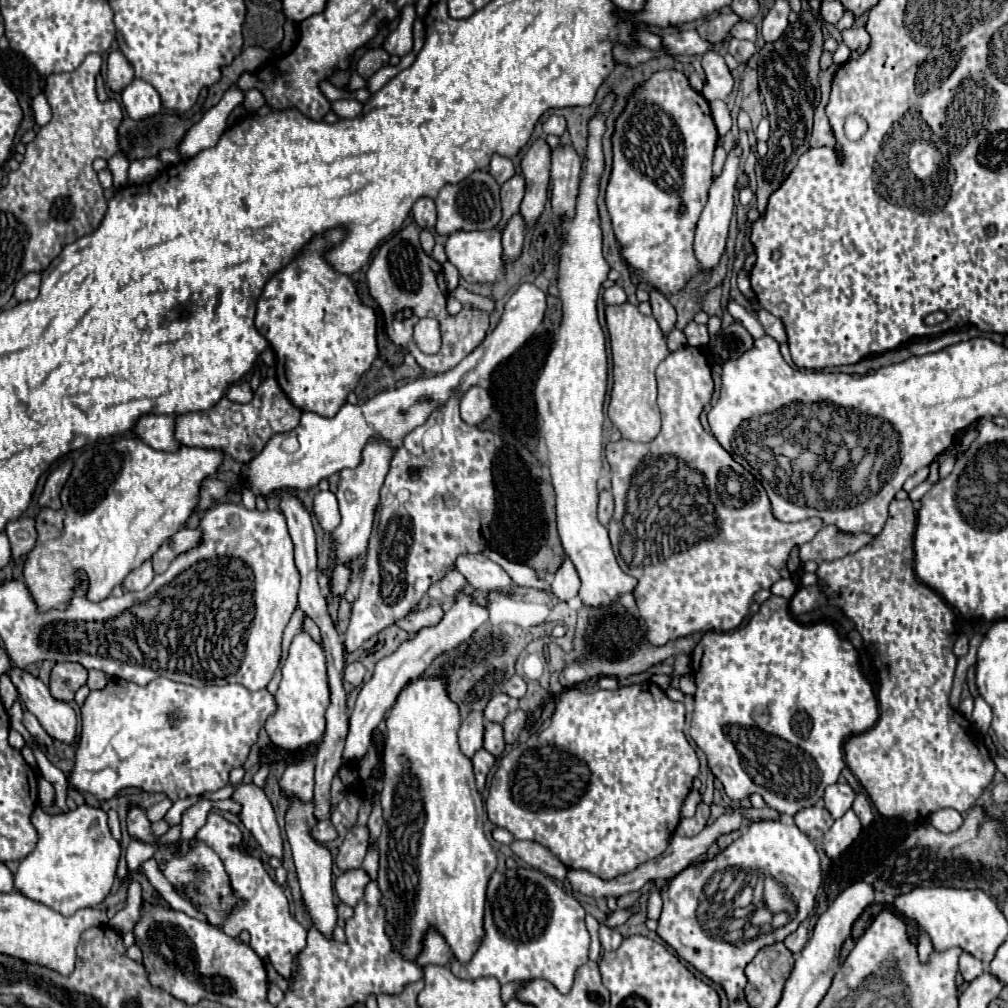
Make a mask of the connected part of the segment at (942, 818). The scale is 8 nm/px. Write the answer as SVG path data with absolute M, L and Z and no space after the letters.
M952 808L938 810L938 812L934 812L930 816L930 824L934 828L938 828L940 832L954 832L954 830L958 830L962 826L962 822L964 822L962 814L956 812L956 810L952 810Z

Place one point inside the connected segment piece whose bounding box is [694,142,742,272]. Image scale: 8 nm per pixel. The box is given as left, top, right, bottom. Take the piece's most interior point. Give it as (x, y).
(712, 230)

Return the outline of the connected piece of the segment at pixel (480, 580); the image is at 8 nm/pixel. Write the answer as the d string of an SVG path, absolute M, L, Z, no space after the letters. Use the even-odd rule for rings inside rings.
M484 554L460 556L456 570L480 592L508 592L512 588L512 578Z

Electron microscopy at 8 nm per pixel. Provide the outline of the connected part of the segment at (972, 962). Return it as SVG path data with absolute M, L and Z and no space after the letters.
M966 952L960 956L960 974L964 976L966 982L972 982L982 972L984 972L984 964L978 958L974 958L972 954L966 954Z

